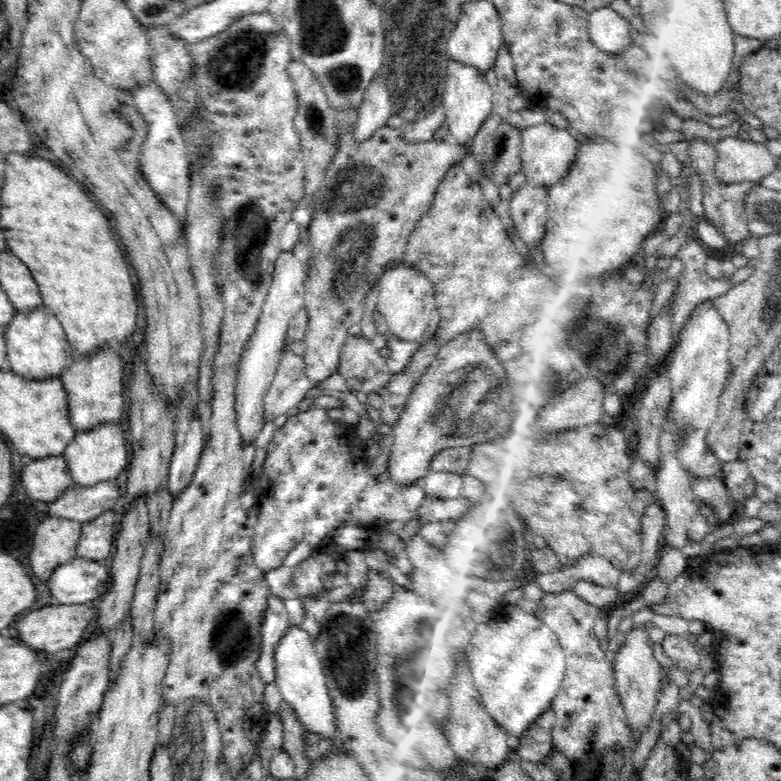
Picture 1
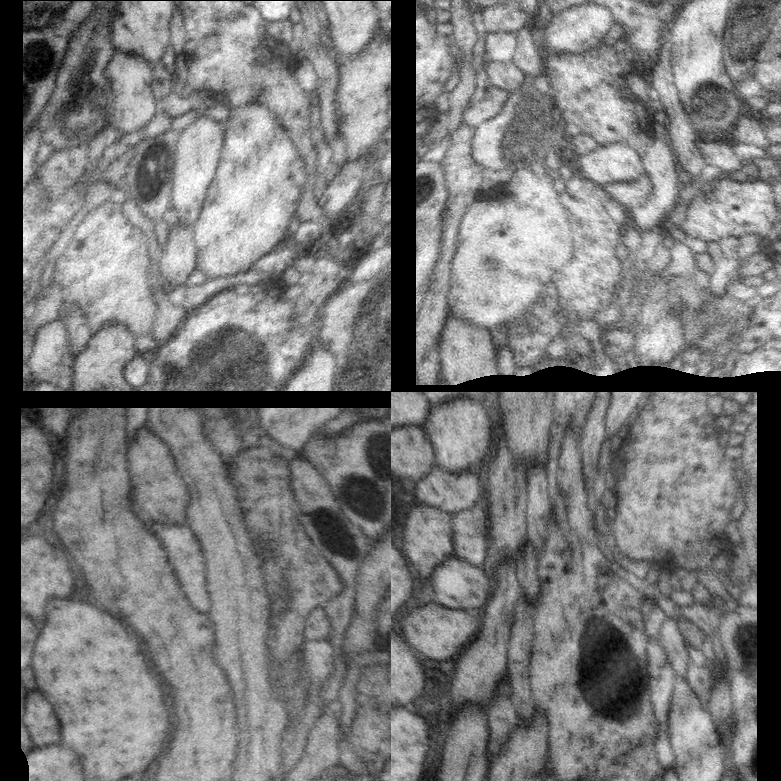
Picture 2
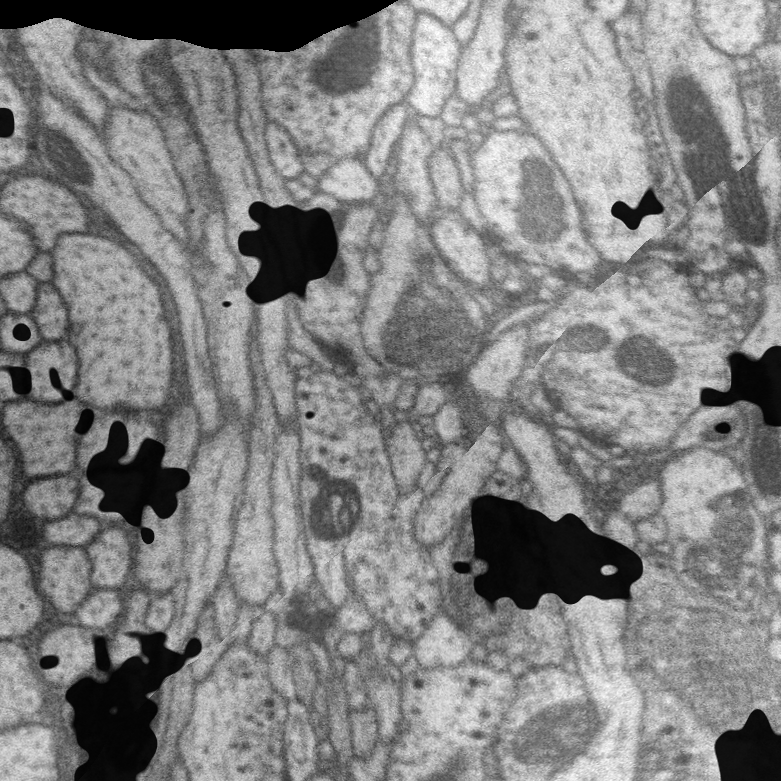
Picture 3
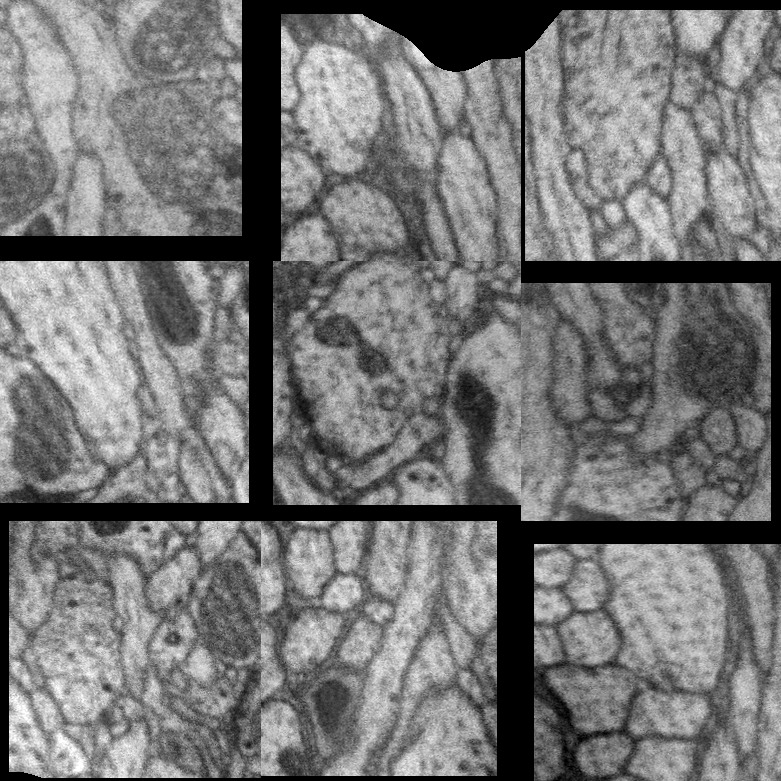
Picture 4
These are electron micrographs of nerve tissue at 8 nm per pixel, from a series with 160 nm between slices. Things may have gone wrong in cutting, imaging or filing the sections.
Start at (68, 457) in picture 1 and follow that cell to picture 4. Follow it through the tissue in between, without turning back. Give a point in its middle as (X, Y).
(666, 764)

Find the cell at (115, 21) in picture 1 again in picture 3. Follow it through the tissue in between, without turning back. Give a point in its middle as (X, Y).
(134, 142)

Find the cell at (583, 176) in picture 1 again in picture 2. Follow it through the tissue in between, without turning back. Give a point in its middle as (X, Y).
(249, 205)

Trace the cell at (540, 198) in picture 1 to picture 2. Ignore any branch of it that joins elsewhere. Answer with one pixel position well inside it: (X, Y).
(179, 259)

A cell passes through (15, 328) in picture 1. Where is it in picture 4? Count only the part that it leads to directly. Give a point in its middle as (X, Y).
(590, 643)

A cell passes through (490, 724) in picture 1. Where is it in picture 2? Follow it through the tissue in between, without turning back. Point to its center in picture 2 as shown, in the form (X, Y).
(468, 361)

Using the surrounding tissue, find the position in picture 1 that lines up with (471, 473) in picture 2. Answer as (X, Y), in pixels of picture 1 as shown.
(111, 493)

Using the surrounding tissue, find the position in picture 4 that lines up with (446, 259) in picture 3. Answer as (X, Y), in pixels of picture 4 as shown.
(734, 253)

